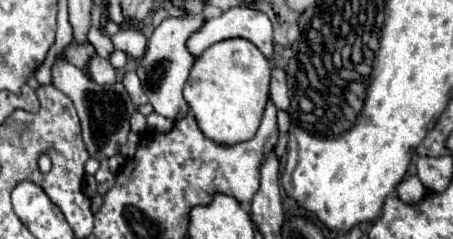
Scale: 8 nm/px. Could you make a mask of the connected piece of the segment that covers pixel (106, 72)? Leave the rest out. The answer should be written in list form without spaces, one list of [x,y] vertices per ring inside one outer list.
[[[95,56],[89,64],[89,74],[93,76],[93,80],[97,82],[97,84],[115,84],[115,80],[117,80],[117,72],[115,72],[115,68],[109,64],[109,60],[103,60],[103,58],[99,58],[99,56]]]

